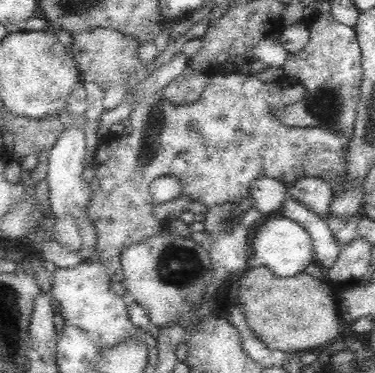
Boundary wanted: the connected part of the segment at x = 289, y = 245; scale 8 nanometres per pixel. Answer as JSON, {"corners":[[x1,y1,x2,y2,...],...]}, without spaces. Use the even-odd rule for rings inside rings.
{"corners":[[282,215,277,218,265,218,259,223,252,234,250,247,254,263,266,266,280,277,292,277,304,271,315,259,310,234,298,222]]}

